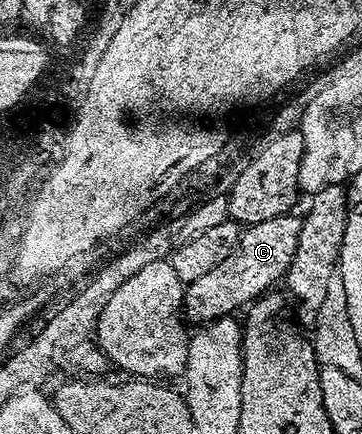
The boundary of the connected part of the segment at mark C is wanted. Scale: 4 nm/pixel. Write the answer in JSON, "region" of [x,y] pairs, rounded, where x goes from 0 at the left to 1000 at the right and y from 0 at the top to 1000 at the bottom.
{"region":[[[818,495],[729,505],[729,514],[682,518],[669,528],[657,567],[586,624],[552,634],[552,643],[522,650],[511,659],[503,687],[503,719],[517,742],[566,744],[644,724],[646,712],[688,705],[713,691],[727,675],[754,668],[757,657],[787,641],[801,620],[807,597],[818,588],[818,569],[829,560],[829,523],[834,500]]]}

